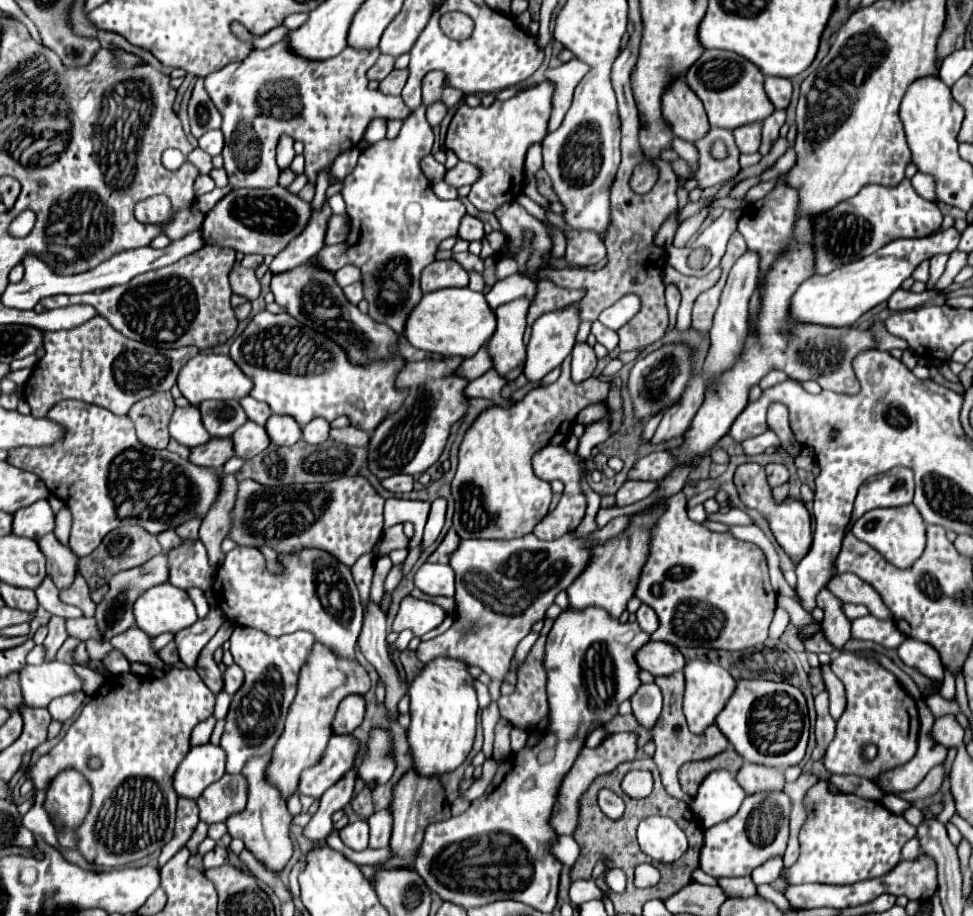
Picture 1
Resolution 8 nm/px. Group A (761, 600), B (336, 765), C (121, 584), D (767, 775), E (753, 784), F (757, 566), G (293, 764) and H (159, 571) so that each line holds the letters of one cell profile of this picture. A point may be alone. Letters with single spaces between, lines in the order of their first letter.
A F
B
C H
D E
G

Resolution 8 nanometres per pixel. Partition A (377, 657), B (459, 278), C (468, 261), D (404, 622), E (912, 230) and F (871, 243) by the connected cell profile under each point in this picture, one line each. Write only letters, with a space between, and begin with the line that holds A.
A
B
C
D
E F

